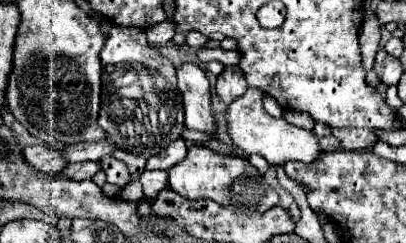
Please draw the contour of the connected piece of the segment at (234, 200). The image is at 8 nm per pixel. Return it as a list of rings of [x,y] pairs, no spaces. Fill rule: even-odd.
[[[191,145],[187,157],[169,169],[169,187],[185,199],[213,199],[227,209],[245,215],[259,215],[279,205],[277,191],[247,159],[215,153],[205,145]]]

